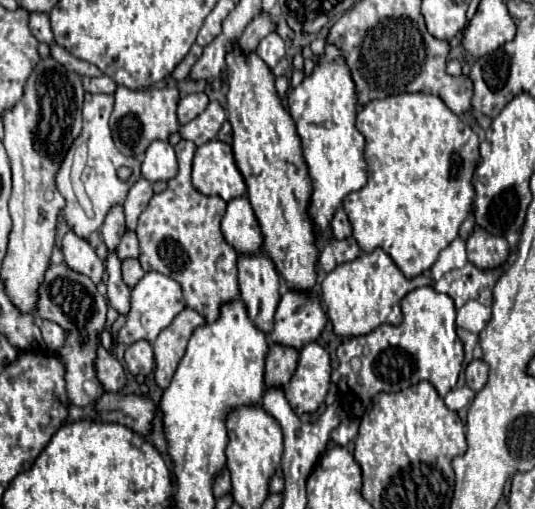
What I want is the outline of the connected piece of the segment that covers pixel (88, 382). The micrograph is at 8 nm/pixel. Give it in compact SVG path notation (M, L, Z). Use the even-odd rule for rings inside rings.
M65 263L61 265L49 265L43 277L43 283L37 289L37 315L41 319L49 319L55 321L59 327L63 327L69 335L67 341L63 345L63 349L59 351L61 361L67 367L67 395L69 395L69 403L71 405L79 405L85 407L93 401L97 401L103 395L103 387L95 377L95 349L97 349L97 335L103 331L105 327L105 315L107 315L107 299L97 291L95 283L89 281L89 277L75 273L73 269L69 269Z

